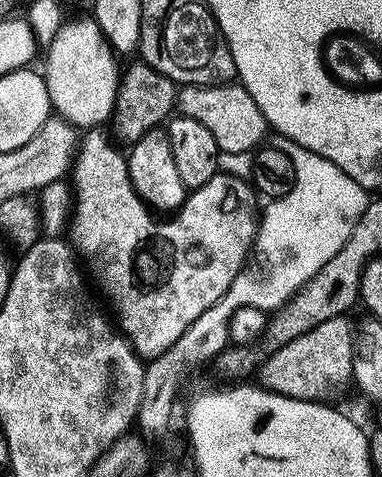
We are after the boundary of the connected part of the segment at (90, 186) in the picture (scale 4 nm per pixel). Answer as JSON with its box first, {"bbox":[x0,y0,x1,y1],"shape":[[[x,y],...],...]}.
{"bbox":[71,131,259,363],"shape":[[[105,131],[86,132],[80,140],[80,148],[72,164],[71,186],[75,194],[75,212],[71,217],[71,244],[79,254],[80,260],[87,266],[91,277],[91,272],[93,272],[93,277],[97,280],[98,287],[105,292],[106,299],[113,304],[113,309],[117,312],[118,318],[116,317],[116,320],[119,322],[120,332],[124,333],[130,345],[133,346],[134,351],[137,352],[138,357],[145,363],[158,361],[167,350],[179,343],[179,339],[183,339],[183,335],[197,322],[199,315],[207,315],[207,311],[211,311],[211,307],[215,307],[215,303],[219,303],[219,299],[223,299],[223,295],[227,295],[227,291],[231,291],[231,287],[239,274],[246,272],[248,265],[245,264],[249,261],[249,252],[254,252],[257,244],[259,232],[259,205],[257,209],[257,201],[259,202],[259,197],[255,192],[254,186],[248,180],[218,175],[215,179],[211,179],[211,183],[207,183],[207,187],[192,190],[185,200],[185,205],[168,219],[156,221],[155,218],[157,217],[154,216],[150,207],[146,205],[143,198],[137,194],[135,187],[132,185],[128,156],[124,152],[121,154],[116,149],[118,146],[115,144],[114,138],[108,132],[106,133]]]}

